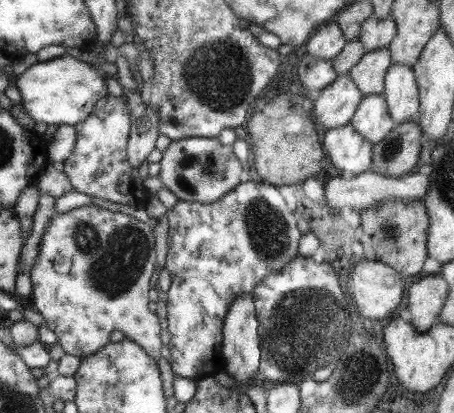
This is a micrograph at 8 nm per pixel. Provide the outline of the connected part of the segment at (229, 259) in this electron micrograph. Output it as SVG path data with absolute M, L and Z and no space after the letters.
M254 181L234 186L234 189L216 202L203 204L178 200L167 210L165 216L168 233L164 267L170 276L170 289L166 292L170 371L175 377L191 380L213 376L223 366L221 328L230 305L245 293L252 293L260 279L292 261L301 231L296 229L296 221L286 209L284 199L278 195L276 186L260 185Z

